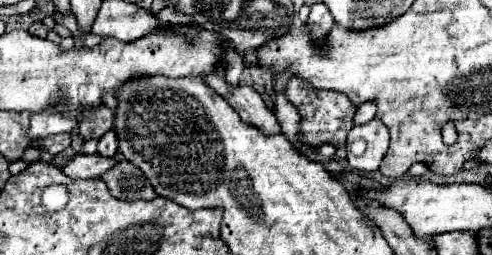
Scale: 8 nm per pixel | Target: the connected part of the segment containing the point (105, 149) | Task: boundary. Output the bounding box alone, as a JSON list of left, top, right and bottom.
[97,130,117,158]

